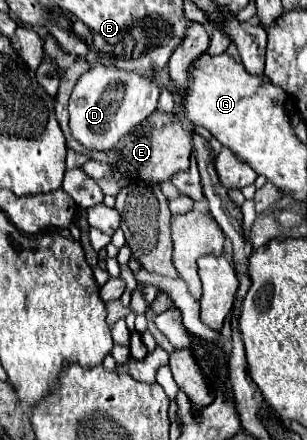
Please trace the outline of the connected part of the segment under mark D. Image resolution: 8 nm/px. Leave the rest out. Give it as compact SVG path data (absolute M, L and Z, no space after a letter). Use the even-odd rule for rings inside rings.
M93 66L75 84L69 98L71 136L87 150L111 150L121 136L129 134L157 110L159 86L145 76L107 66Z

